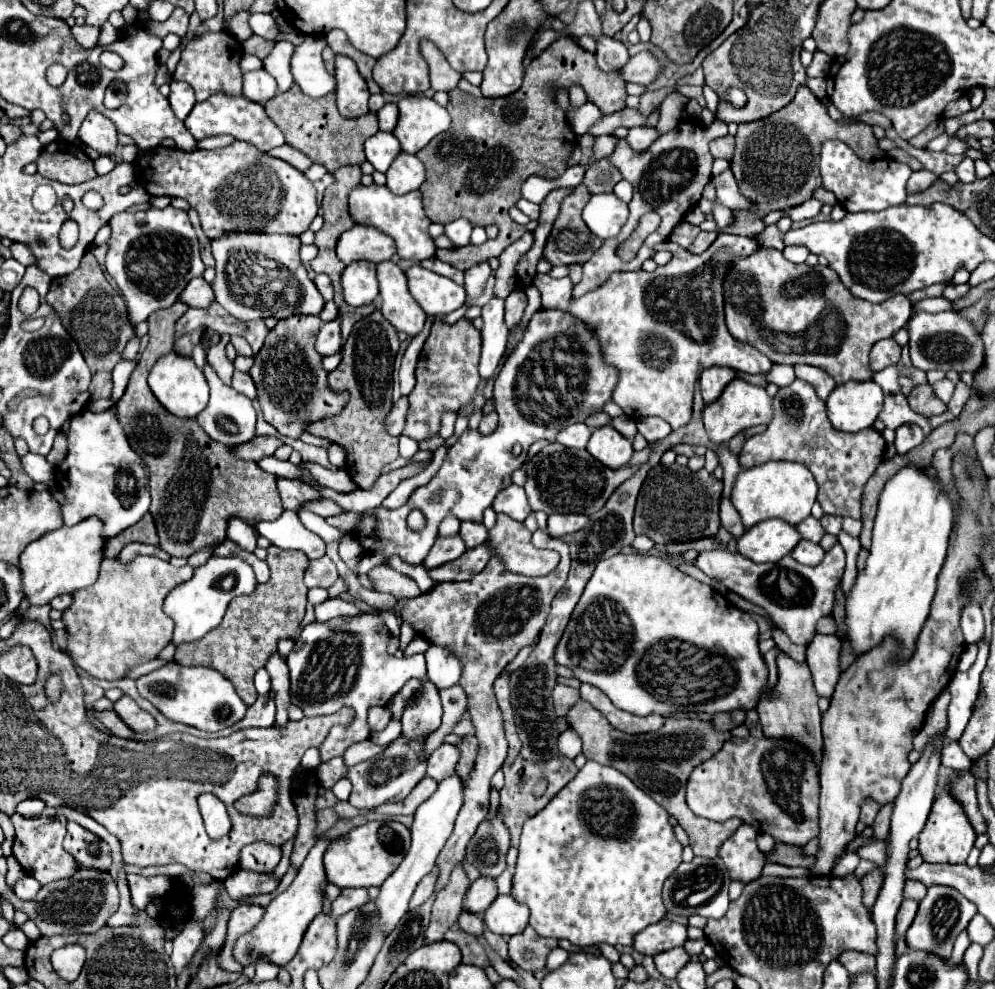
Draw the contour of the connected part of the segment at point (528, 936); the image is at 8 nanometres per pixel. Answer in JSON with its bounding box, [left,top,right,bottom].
[508,926,558,970]

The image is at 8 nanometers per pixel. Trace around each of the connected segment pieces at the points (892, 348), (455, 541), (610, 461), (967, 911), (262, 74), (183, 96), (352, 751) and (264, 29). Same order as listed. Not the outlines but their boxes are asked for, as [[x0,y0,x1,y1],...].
[[870,338,900,372],[424,536,466,570],[586,426,634,470],[906,886,976,958],[242,68,278,104],[168,80,196,120],[344,740,384,768],[250,14,282,40]]

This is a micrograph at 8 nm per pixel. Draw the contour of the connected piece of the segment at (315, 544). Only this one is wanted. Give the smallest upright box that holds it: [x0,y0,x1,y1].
[256,510,324,560]

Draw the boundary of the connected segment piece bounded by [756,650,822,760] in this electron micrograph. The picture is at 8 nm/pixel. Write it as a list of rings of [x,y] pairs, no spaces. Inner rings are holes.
[[[778,650],[778,682],[768,696],[760,698],[756,710],[760,714],[760,724],[764,736],[772,738],[792,738],[804,744],[816,760],[822,758],[822,732],[820,732],[820,712],[818,712],[818,694],[806,662],[796,662],[782,650]]]

